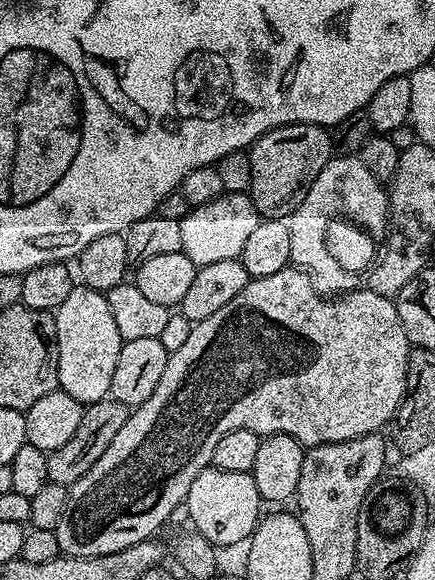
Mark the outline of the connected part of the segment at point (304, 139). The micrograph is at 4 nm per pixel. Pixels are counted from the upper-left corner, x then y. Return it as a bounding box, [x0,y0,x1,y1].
[248,125,334,219]

